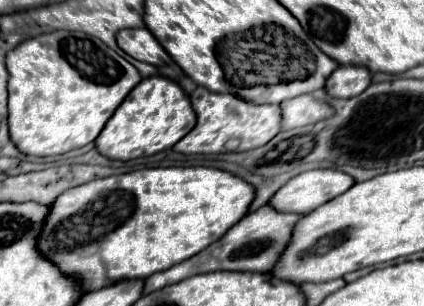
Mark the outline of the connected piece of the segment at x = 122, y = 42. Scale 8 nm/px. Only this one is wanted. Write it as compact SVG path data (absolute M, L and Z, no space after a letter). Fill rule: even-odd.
M123 29L117 33L117 45L129 57L151 63L155 67L169 65L173 61L149 29Z

